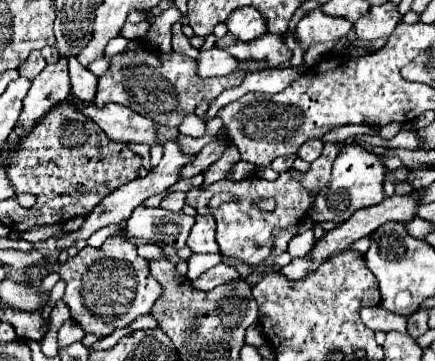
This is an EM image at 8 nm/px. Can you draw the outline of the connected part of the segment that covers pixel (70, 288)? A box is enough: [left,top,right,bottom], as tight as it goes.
[27,229,161,337]

